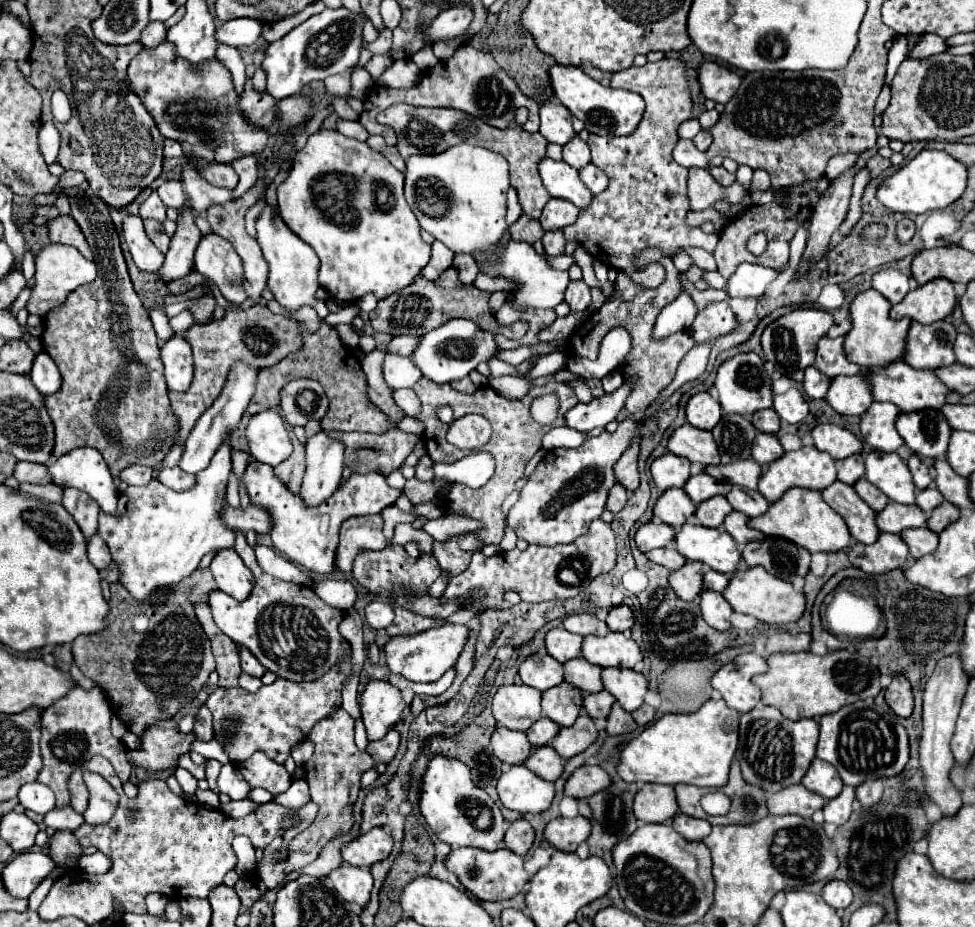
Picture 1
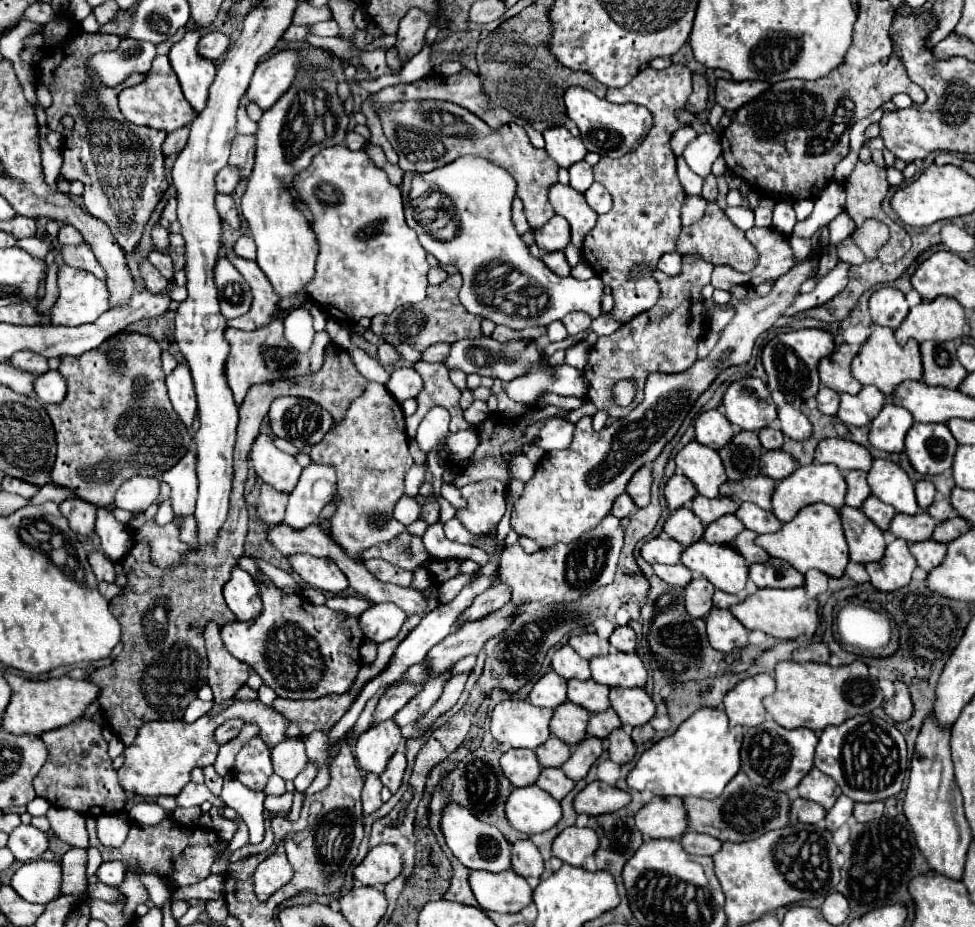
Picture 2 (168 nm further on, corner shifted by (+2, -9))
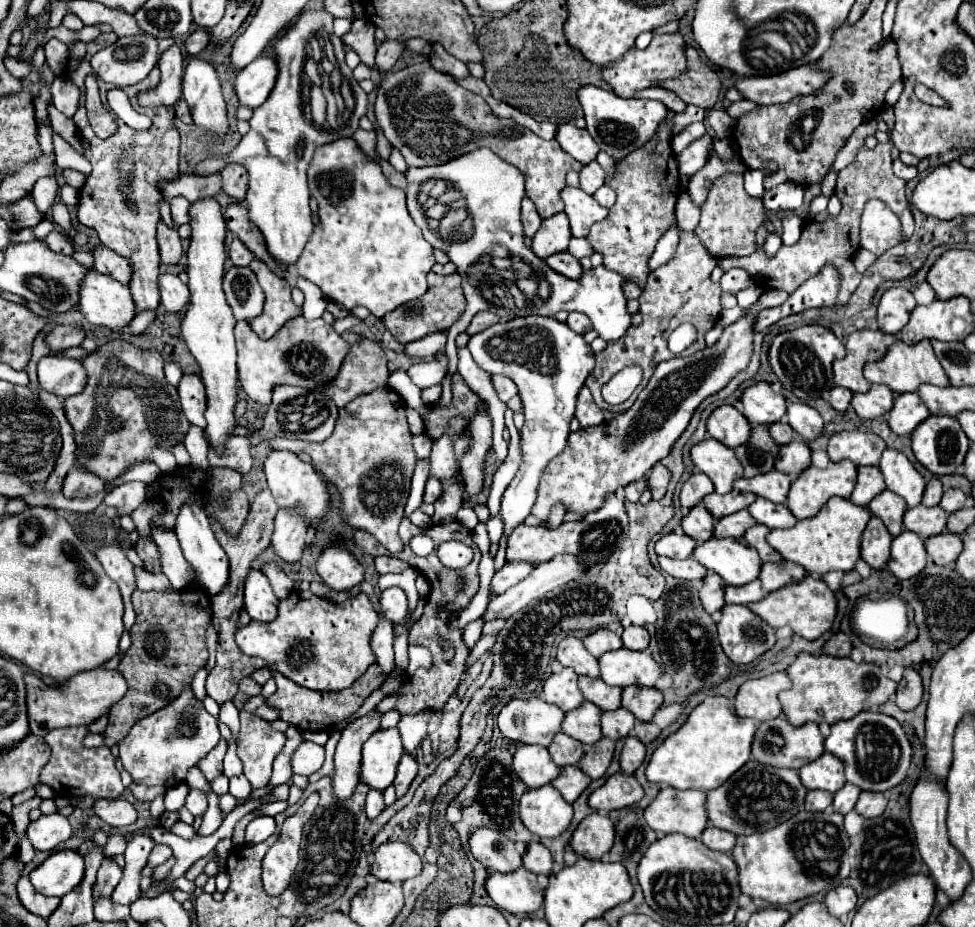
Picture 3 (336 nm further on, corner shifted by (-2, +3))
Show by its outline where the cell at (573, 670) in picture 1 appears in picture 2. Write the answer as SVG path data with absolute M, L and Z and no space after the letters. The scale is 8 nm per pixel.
M568 680L568 700L586 708L592 714L604 712L610 708L610 700L608 700L608 686L602 686L594 680Z

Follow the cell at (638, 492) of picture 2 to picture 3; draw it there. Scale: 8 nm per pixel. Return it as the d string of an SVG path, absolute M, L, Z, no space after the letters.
M660 462L654 464L654 468L652 468L650 476L648 476L648 488L650 488L654 500L660 500L660 498L666 494L668 480L670 480L670 472L668 472L668 468L662 466Z

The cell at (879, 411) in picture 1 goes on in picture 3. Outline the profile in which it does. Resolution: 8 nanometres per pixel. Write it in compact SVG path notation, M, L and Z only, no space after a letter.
M906 392L894 400L894 406L888 414L888 426L898 436L910 436L918 422L922 422L928 416L930 412L920 400L920 396L916 392Z

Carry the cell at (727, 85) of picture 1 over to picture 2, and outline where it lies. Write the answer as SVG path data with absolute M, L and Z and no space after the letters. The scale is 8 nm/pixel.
M718 80L716 84L716 102L726 110L738 110L746 102L758 98L762 92L770 88L768 82L752 80L752 82L734 82L734 80Z

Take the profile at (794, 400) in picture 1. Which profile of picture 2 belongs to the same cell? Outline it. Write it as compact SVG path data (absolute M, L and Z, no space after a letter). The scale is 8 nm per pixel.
M784 404L782 408L778 408L778 418L780 418L780 426L782 426L784 436L798 440L798 442L810 440L812 424L796 404Z

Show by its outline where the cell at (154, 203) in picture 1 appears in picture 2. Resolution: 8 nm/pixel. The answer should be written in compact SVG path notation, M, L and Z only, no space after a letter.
M156 224L154 228L152 228L152 242L154 242L154 246L158 248L158 250L168 250L168 246L170 246L170 238L168 238L168 230L164 230L160 224Z

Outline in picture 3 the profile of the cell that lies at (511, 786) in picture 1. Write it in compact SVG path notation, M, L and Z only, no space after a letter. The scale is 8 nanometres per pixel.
M552 784L540 786L540 790L526 790L518 808L522 824L540 838L554 838L564 832L574 814L572 806Z

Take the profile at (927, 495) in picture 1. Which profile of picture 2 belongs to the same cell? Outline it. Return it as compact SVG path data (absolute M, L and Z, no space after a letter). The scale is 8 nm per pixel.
M936 500L930 508L928 508L928 514L934 518L934 520L938 520L938 522L944 522L944 520L948 520L952 514L954 514L954 506L950 504L950 500Z

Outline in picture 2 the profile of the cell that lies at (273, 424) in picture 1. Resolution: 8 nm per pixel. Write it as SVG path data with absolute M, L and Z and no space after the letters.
M260 434L256 438L252 452L250 452L250 462L256 474L266 484L270 484L272 488L284 494L292 492L292 488L296 486L302 474L302 468L298 466L296 458L278 450L274 446L272 436L266 436L266 434Z

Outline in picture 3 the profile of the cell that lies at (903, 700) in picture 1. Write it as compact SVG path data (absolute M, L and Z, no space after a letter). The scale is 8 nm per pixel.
M914 668L904 670L904 678L898 684L896 690L896 706L900 710L914 710L920 700L922 700L924 688L922 688L922 678Z

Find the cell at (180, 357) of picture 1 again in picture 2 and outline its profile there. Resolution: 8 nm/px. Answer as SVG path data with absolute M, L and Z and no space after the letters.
M186 364L176 366L176 370L166 378L166 386L168 386L168 396L172 400L174 410L190 430L196 416L196 394L194 394L190 370L186 370Z

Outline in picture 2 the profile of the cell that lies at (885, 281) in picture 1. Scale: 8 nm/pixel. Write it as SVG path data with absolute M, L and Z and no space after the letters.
M890 286L876 290L870 298L870 316L878 326L890 326L892 330L896 330L906 318L908 310L910 308L904 294Z

